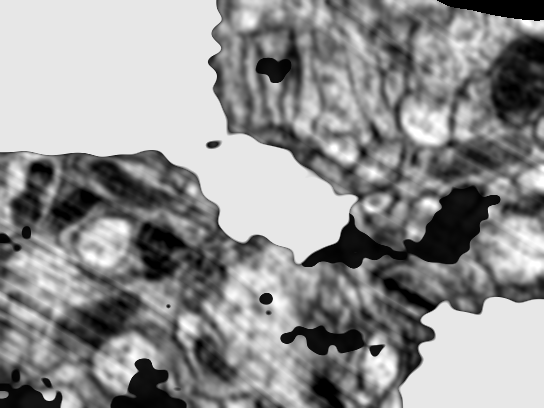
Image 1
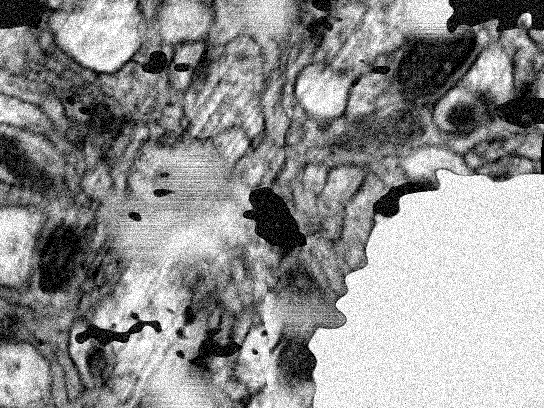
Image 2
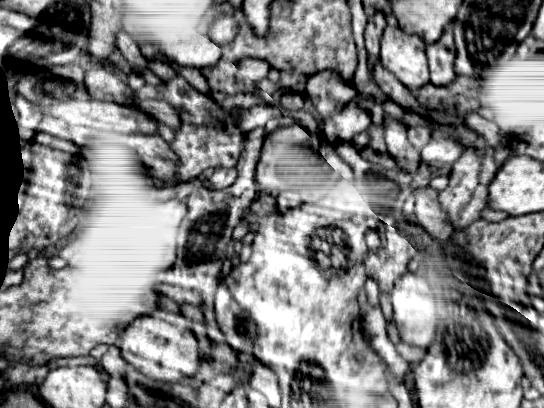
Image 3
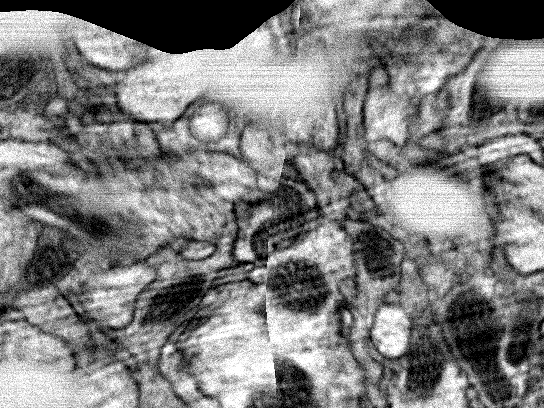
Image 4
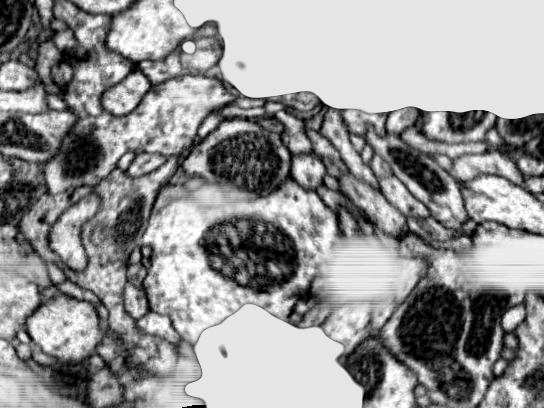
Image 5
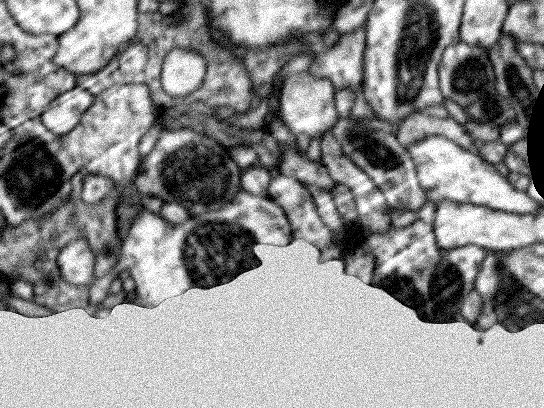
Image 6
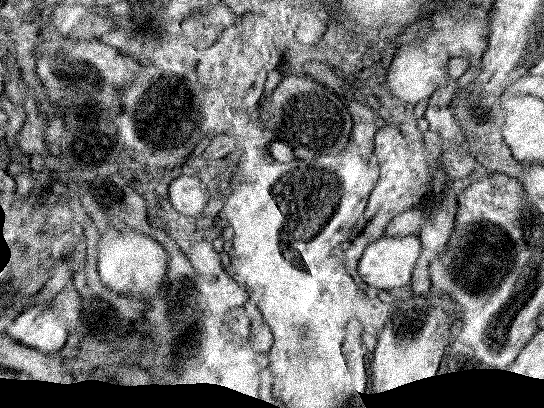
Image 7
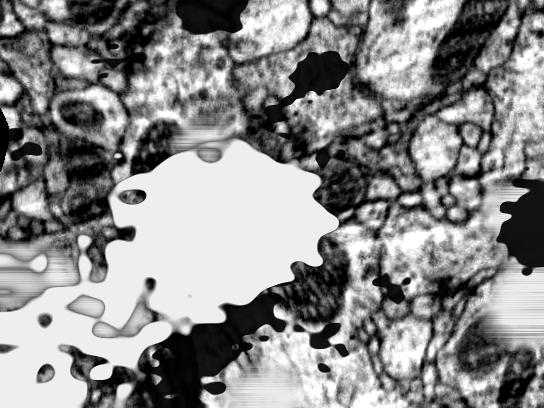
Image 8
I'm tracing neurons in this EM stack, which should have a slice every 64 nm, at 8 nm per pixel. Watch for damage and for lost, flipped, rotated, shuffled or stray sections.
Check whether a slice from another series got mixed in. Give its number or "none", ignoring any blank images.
none

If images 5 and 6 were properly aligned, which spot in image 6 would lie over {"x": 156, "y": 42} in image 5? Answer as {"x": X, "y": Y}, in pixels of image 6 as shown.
{"x": 94, "y": 53}

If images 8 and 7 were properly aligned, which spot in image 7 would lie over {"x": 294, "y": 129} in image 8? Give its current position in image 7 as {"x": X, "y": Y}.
{"x": 274, "y": 53}

